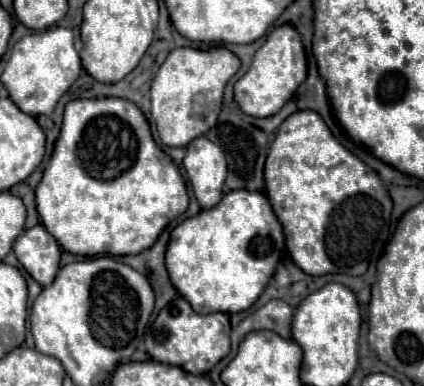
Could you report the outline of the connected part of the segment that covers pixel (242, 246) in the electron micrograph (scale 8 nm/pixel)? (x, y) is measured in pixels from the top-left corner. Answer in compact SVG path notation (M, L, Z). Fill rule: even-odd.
M235 189L223 195L217 207L203 209L201 213L185 219L171 231L171 239L165 253L165 265L173 287L189 301L189 305L197 313L241 313L249 309L267 287L271 275L275 273L277 261L285 249L283 241L283 229L279 219L273 215L269 199L259 191Z

